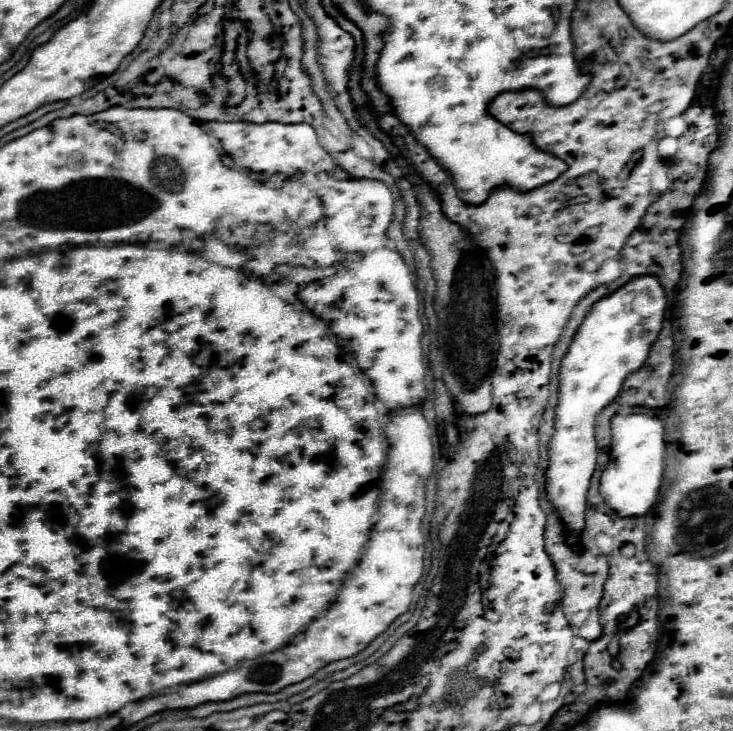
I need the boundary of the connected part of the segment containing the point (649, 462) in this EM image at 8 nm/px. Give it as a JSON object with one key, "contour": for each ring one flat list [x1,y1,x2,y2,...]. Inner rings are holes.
{"contour":[[645,413,611,417,611,459,601,475,601,495,605,503,621,517,645,515,659,493,663,479,665,431,657,417]]}

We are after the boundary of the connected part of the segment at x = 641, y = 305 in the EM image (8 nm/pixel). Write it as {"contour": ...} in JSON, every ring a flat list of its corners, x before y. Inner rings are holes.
{"contour":[[649,275,635,277,625,287,593,305,561,361,559,405,555,433,549,443,545,489,563,523,567,523,567,543,571,545,577,545,577,533,585,525,585,497,597,463,595,417,617,397,625,377,645,363,649,349,663,327,663,311,665,293,659,285,659,279]]}

